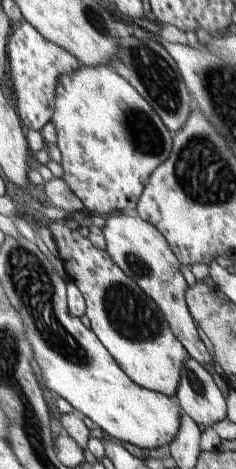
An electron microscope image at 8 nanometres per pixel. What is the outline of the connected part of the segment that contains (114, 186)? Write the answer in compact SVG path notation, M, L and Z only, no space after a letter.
M84 65L72 75L63 75L56 88L56 111L52 116L52 124L57 131L58 148L61 151L61 166L65 171L63 180L71 187L71 190L84 202L86 214L96 214L102 217L109 216L118 210L135 210L141 193L149 182L151 173L163 164L171 154L172 138L162 118L151 108L151 105L125 80L113 67L99 65L96 67L85 67Z

